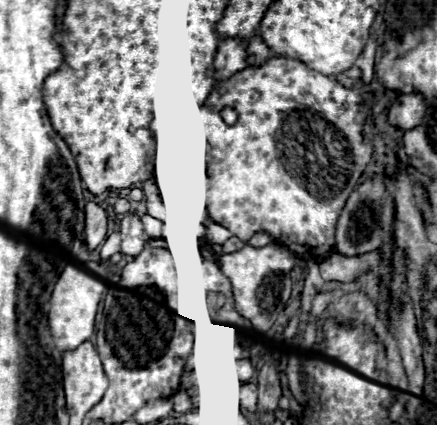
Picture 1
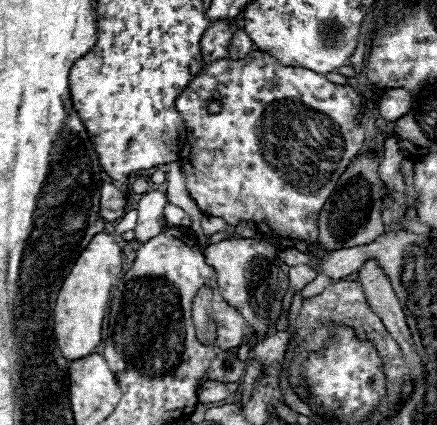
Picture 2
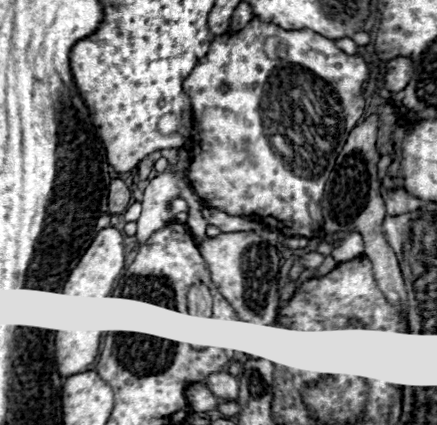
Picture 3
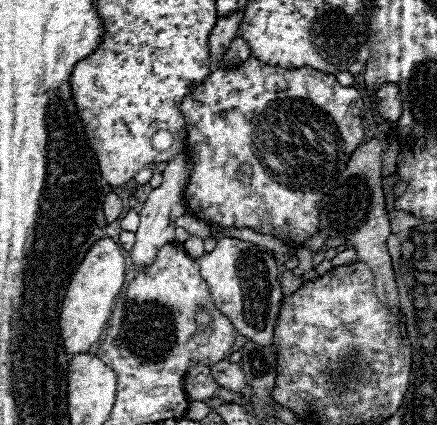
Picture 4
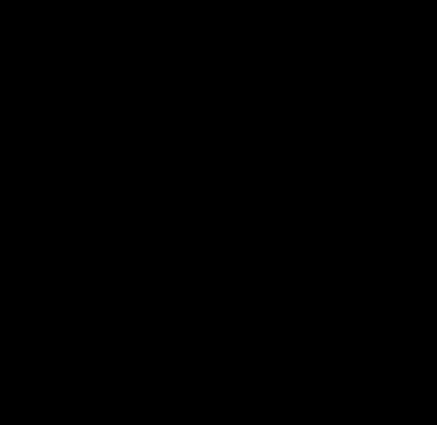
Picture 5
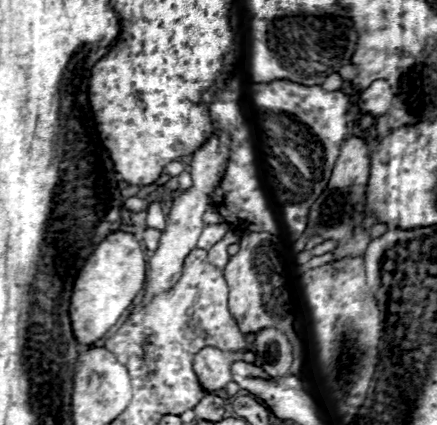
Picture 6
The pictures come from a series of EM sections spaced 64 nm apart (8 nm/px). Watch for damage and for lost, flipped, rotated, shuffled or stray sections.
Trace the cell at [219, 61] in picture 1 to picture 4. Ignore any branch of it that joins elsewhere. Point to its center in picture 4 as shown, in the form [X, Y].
[227, 28]

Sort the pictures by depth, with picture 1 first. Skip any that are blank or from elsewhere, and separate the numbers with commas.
1, 2, 3, 4, 6

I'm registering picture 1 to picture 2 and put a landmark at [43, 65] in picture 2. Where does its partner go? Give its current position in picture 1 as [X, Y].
[13, 81]

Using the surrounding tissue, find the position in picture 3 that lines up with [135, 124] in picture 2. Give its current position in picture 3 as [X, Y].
[141, 112]

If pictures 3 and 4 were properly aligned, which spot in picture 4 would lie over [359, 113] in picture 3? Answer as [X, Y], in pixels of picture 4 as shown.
[358, 141]

